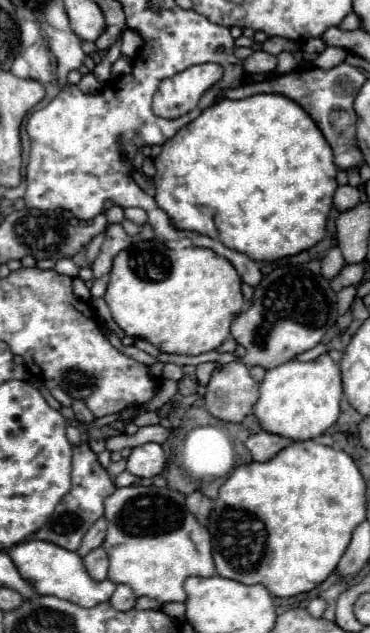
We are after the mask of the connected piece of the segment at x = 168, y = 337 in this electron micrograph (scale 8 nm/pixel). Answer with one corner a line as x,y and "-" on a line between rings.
140,241
114,257
104,301
112,311
112,319
128,337
146,339
164,353
200,355
218,349
230,335
230,323
234,321
236,313
242,311
244,305
240,283
242,281
232,263
216,255
212,249
204,247
168,249
160,247
160,243

